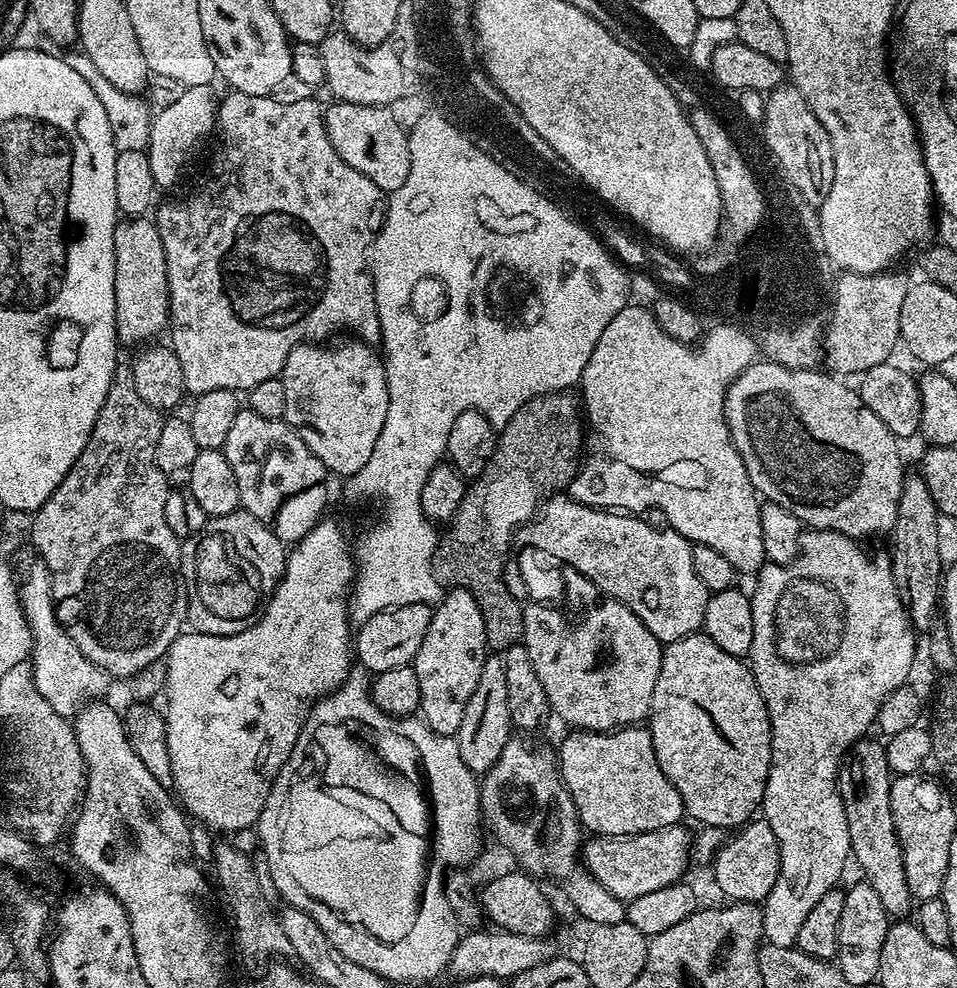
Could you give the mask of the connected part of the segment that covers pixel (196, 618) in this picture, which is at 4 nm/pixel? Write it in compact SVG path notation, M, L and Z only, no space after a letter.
M237 510L225 516L214 516L195 537L196 577L188 584L188 619L191 631L211 636L229 636L246 630L260 619L260 613L281 580L288 561L285 541L279 540L254 514Z

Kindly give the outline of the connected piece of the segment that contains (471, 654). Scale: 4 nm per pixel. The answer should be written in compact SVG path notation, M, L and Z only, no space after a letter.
M448 588L432 609L426 638L422 638L422 646L418 646L418 654L411 663L418 674L418 712L431 732L455 737L458 726L462 726L462 710L466 710L474 686L478 686L478 677L489 654L486 626L474 594L465 588Z

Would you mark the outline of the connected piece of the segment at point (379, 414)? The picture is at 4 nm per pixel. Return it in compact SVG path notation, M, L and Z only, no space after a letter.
M305 342L299 344L298 346L294 346L294 350L290 350L290 354L286 358L286 362L284 363L284 369L280 371L280 375L278 379L282 382L282 386L286 386L286 410L283 414L283 419L290 425L290 427L297 432L298 435L302 438L302 442L306 442L306 446L311 450L314 455L324 463L325 468L328 469L329 473L335 474L336 472L340 476L344 476L343 478L350 478L355 474L355 472L360 472L362 470L362 466L366 466L366 462L370 462L370 454L374 454L374 442L378 442L378 434L382 434L382 422L386 422L386 410L388 409L388 383L386 382L386 378L384 377L384 362L383 359L378 355L377 349L375 347L369 346L363 342L351 342L352 344L344 344L341 348L324 348L328 346L321 346L316 342Z

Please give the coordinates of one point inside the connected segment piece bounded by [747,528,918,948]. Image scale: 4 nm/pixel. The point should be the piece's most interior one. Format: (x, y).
(832, 640)

